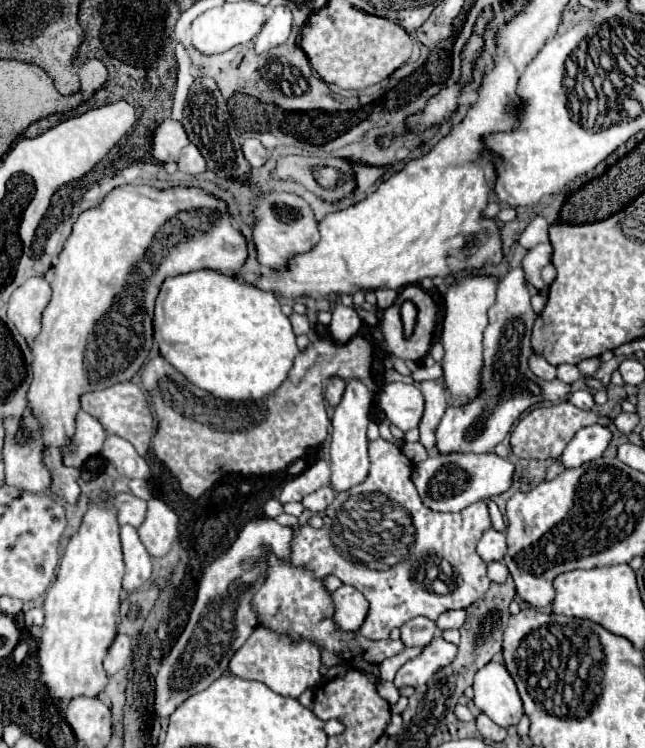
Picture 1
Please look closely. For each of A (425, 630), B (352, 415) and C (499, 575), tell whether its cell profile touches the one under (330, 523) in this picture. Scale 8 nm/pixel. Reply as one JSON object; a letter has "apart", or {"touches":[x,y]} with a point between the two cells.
{"A":{"touches":[419,616]},"B":{"touches":[365,478]},"C":{"touches":[486,574]}}

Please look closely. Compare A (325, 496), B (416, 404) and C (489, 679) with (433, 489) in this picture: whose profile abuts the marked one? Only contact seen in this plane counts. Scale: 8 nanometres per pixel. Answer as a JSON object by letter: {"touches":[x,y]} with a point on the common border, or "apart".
{"A":"apart","B":"apart","C":"apart"}

